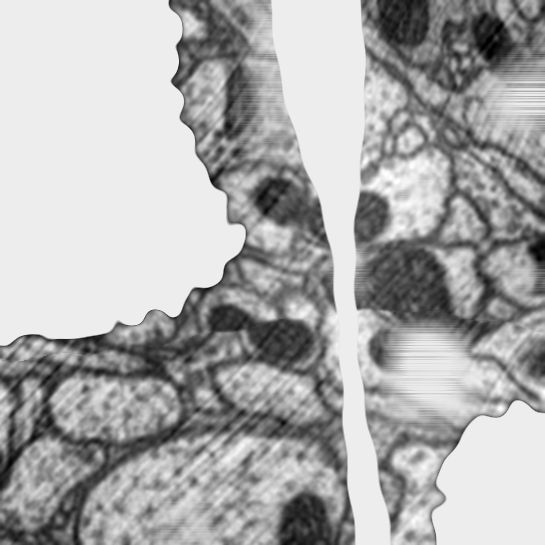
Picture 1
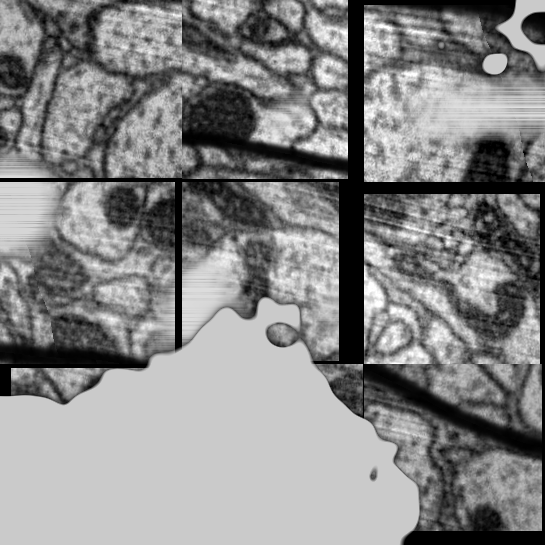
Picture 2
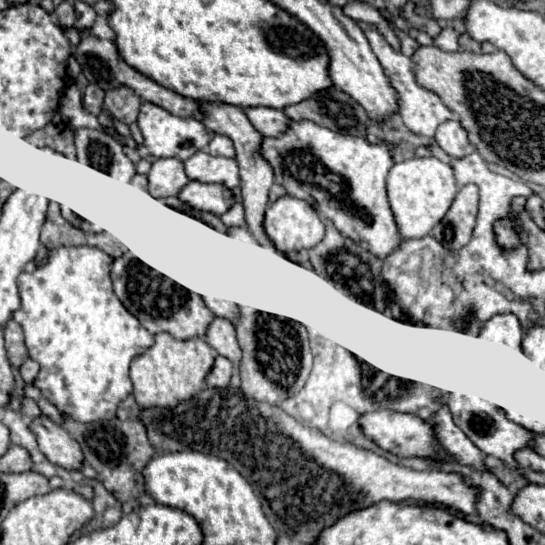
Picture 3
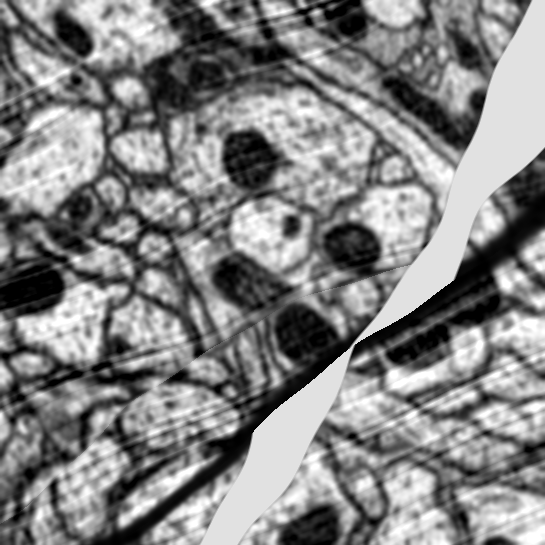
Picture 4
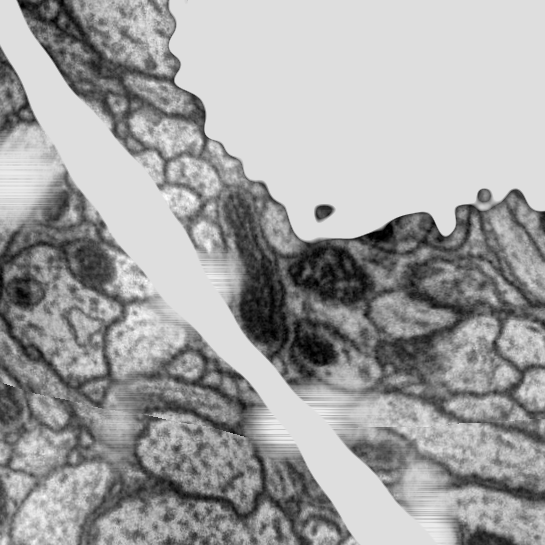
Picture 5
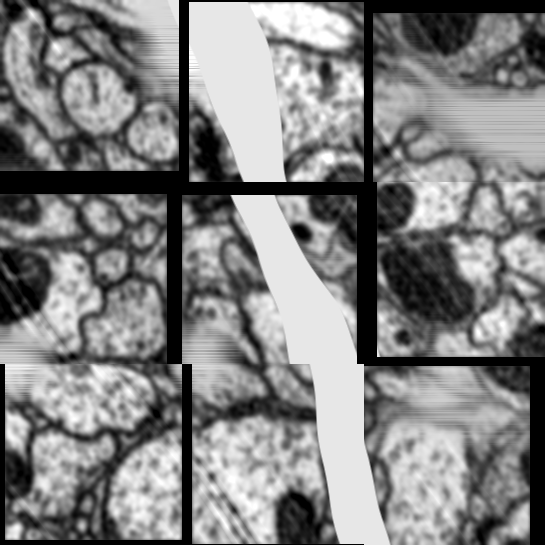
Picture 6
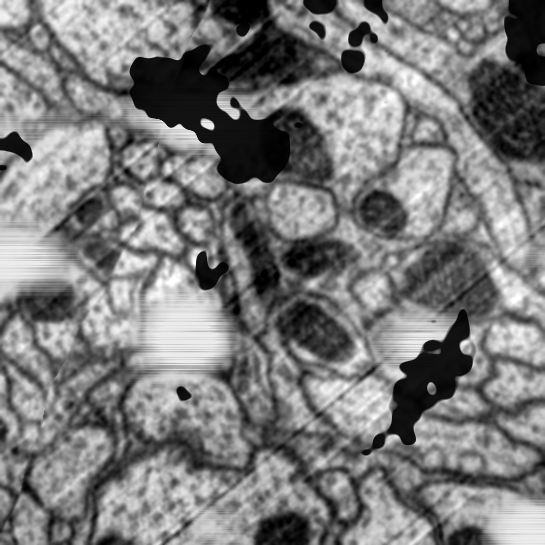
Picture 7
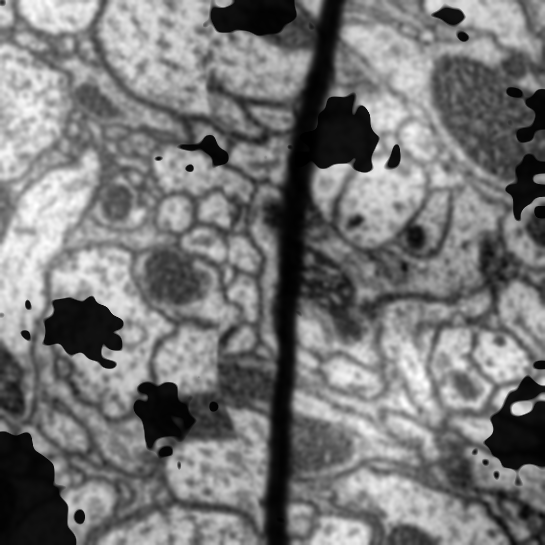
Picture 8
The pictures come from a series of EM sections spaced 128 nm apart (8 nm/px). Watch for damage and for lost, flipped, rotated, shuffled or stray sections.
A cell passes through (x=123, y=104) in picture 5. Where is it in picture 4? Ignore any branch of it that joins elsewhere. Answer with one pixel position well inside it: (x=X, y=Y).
(x=115, y=117)

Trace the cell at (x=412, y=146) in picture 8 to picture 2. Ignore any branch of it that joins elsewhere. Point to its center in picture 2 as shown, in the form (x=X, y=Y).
(x=396, y=335)

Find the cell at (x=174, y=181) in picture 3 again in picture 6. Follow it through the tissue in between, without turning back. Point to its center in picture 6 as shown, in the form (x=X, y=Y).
(x=38, y=92)

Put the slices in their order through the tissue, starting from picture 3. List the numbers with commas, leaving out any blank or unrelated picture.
3, 8, 5, 7, 4, 2, 1, 6

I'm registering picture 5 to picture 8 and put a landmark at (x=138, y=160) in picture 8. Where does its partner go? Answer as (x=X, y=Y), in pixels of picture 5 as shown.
(x=119, y=125)

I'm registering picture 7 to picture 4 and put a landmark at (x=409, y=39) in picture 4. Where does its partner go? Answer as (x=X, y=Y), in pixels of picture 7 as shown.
(x=452, y=11)

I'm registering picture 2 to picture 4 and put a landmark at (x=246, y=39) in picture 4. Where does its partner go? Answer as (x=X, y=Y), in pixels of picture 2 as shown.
(x=251, y=204)

